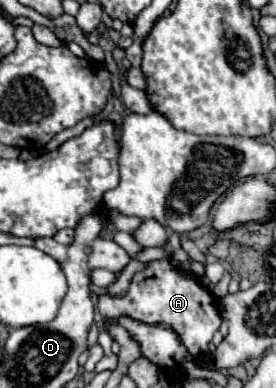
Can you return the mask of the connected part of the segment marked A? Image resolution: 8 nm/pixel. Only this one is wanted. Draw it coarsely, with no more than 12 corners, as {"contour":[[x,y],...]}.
{"contour":[[170,259],[136,273],[126,297],[98,297],[116,319],[164,321],[190,355],[208,353],[216,299]]}

